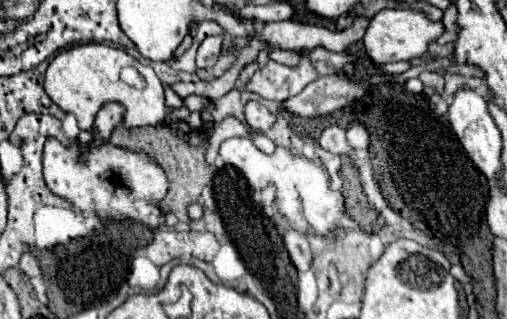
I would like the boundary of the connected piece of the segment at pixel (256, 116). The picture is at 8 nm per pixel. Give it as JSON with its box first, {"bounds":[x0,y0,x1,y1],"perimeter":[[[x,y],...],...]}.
{"bounds":[244,102,276,132],"perimeter":[[[248,102],[244,108],[244,116],[254,132],[266,132],[276,122],[276,114],[262,106],[260,102]]]}

